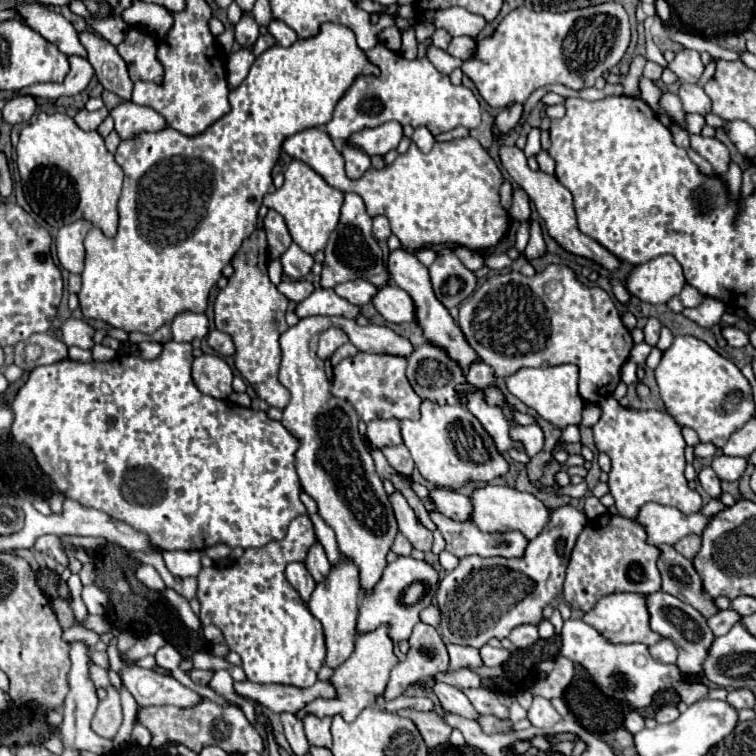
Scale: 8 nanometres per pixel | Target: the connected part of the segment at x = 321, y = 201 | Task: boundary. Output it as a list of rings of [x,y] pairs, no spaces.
[[[292,160],[284,172],[284,184],[274,194],[264,196],[264,206],[276,210],[286,220],[292,240],[308,254],[316,254],[328,242],[328,236],[340,220],[340,206],[344,194],[338,188],[332,188],[318,172],[300,160]]]

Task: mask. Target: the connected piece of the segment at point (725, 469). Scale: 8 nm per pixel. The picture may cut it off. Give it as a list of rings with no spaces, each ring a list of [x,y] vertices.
[[[714,456],[712,470],[718,474],[720,480],[738,480],[746,470],[746,458],[732,458],[732,456]]]

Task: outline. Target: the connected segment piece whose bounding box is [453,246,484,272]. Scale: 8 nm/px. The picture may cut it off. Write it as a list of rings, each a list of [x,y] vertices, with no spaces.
[[[456,246],[453,250],[460,261],[472,272],[479,270],[484,265],[484,257],[478,252],[471,251],[463,246]]]

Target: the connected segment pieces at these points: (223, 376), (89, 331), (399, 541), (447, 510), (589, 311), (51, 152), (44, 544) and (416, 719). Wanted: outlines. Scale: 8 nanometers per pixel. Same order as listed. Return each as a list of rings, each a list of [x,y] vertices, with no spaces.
[[[202,354],[192,362],[192,380],[200,392],[228,400],[232,394],[232,370],[230,366],[216,354]]]
[[[68,318],[62,324],[62,336],[64,336],[64,342],[68,346],[78,346],[78,348],[90,350],[94,346],[94,332],[96,330],[88,322],[84,322],[84,320]]]
[[[398,534],[396,540],[394,540],[394,544],[392,544],[392,552],[396,552],[398,556],[410,556],[412,544],[402,534]]]
[[[434,488],[430,490],[430,498],[436,502],[438,510],[452,518],[452,520],[472,520],[472,502],[468,496],[462,496],[460,492],[446,490],[446,488]]]
[[[552,264],[544,272],[532,278],[520,272],[506,272],[490,276],[470,300],[460,306],[458,326],[464,332],[472,350],[492,366],[494,374],[500,378],[512,376],[522,368],[538,366],[560,366],[574,364],[580,368],[580,396],[586,402],[600,402],[610,396],[620,382],[620,370],[630,356],[634,346],[630,330],[622,324],[620,314],[612,298],[602,288],[588,288],[580,284],[574,272],[566,266]]]
[[[40,112],[36,122],[20,132],[16,146],[16,164],[24,184],[24,196],[32,212],[54,228],[80,220],[80,216],[98,226],[112,238],[118,228],[116,202],[122,190],[122,168],[106,150],[98,132],[84,132],[66,114]]]
[[[48,534],[48,536],[40,536],[40,540],[36,540],[36,544],[34,544],[34,550],[50,554],[50,556],[52,556],[58,564],[62,564],[62,566],[66,566],[66,564],[68,564],[68,560],[66,560],[66,554],[64,554],[64,550],[62,550],[60,540],[58,540],[56,536],[52,536],[52,534]]]
[[[404,708],[398,714],[404,716],[404,718],[410,718],[416,724],[416,728],[420,730],[428,748],[434,748],[438,744],[448,742],[452,728],[436,712],[416,712],[416,710]]]

